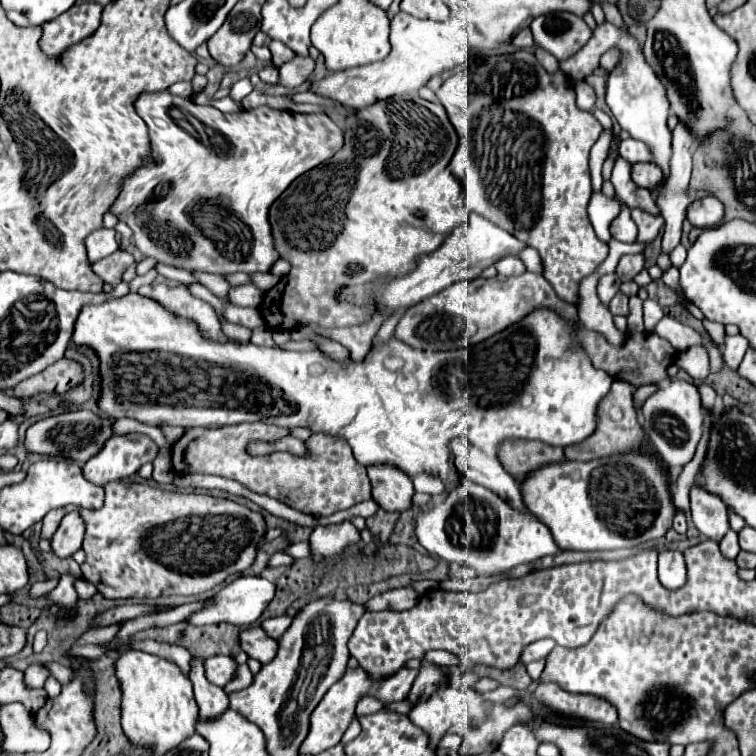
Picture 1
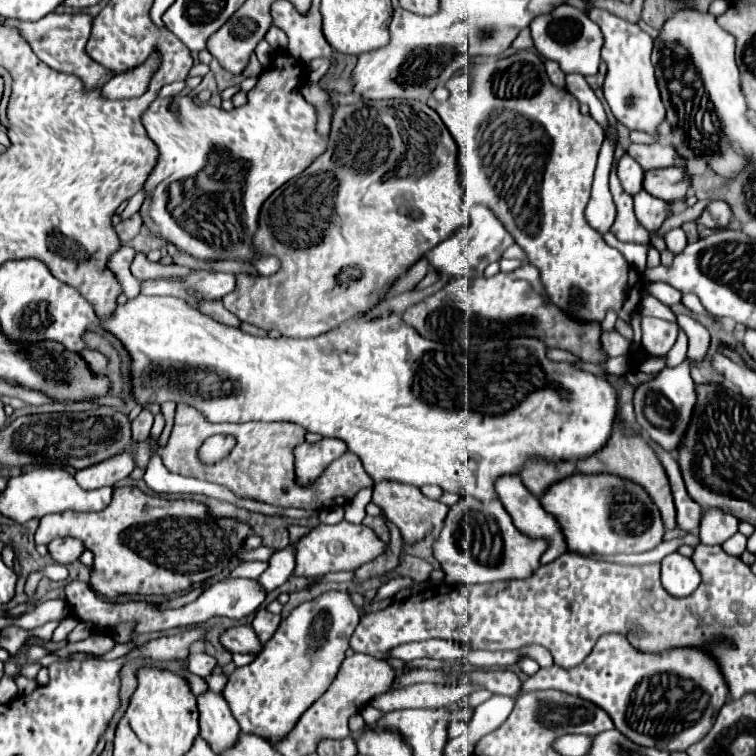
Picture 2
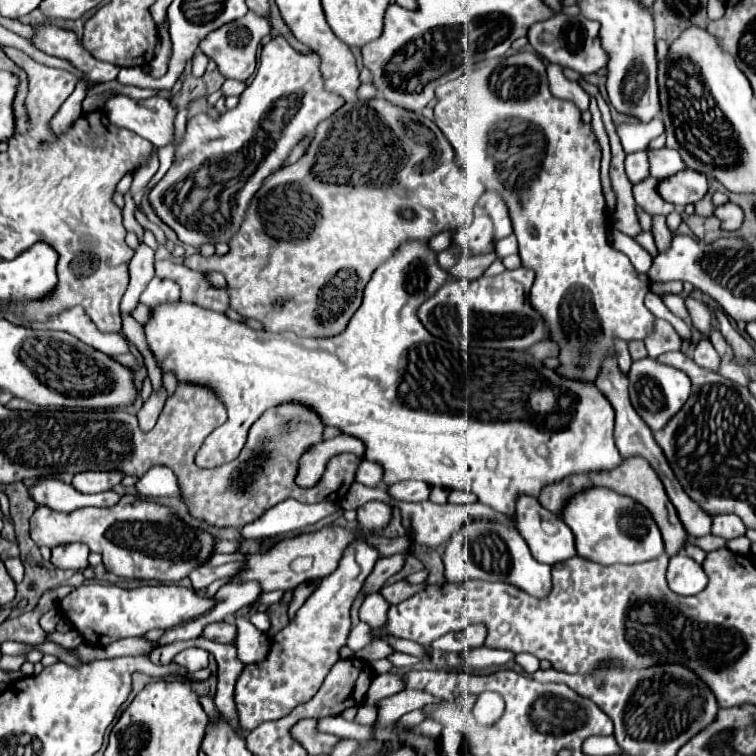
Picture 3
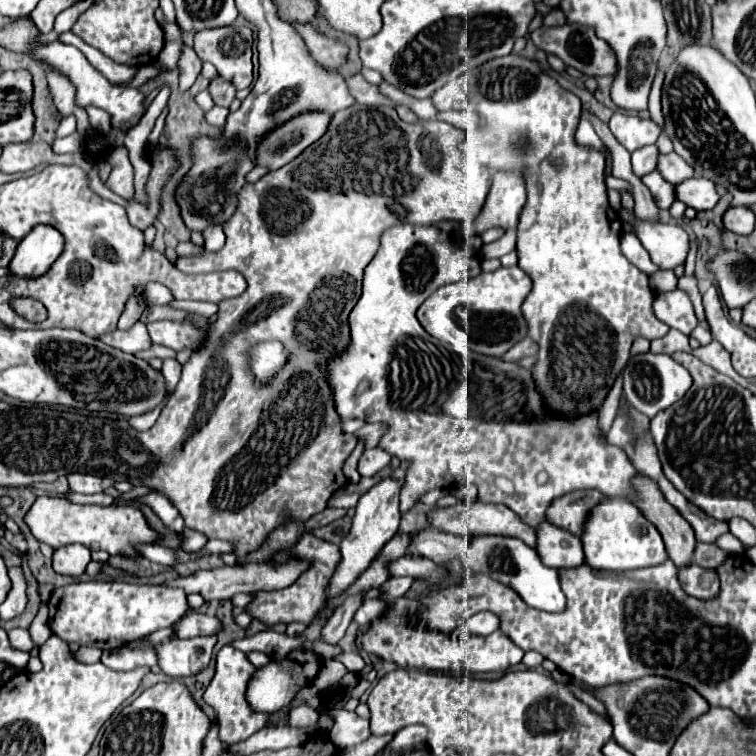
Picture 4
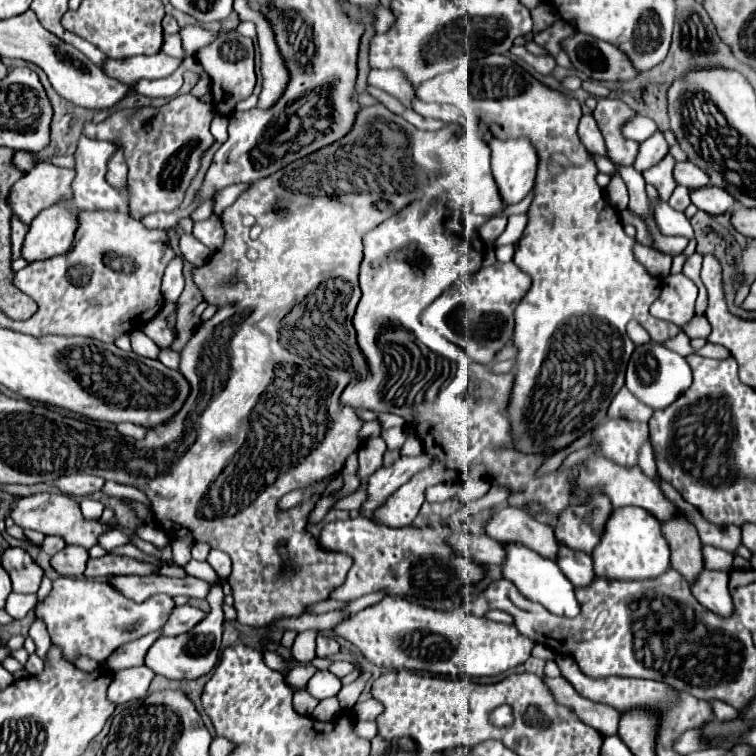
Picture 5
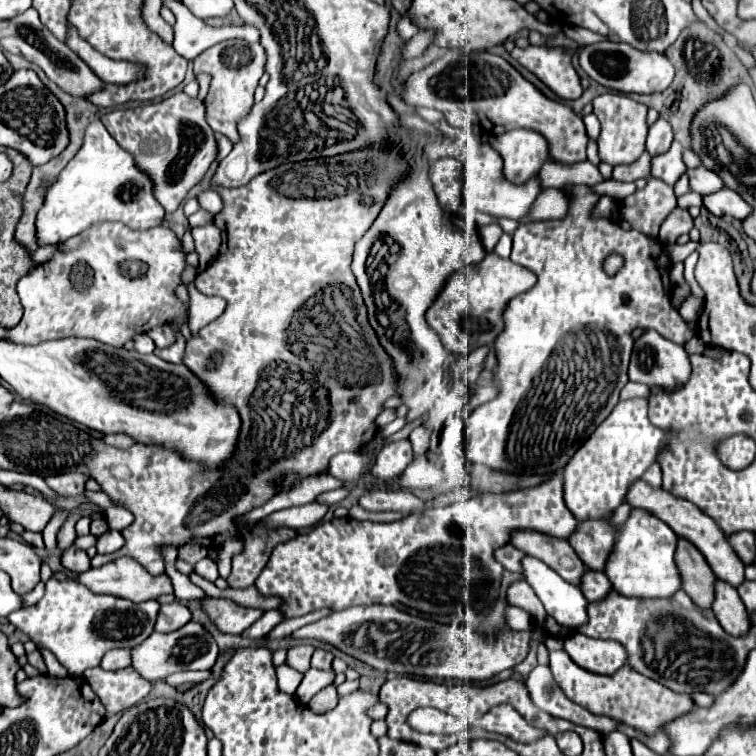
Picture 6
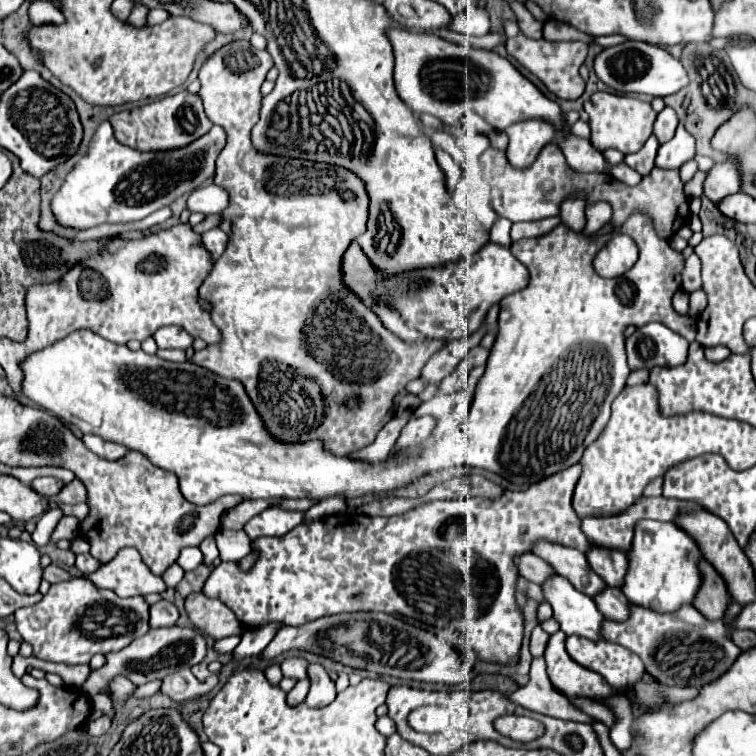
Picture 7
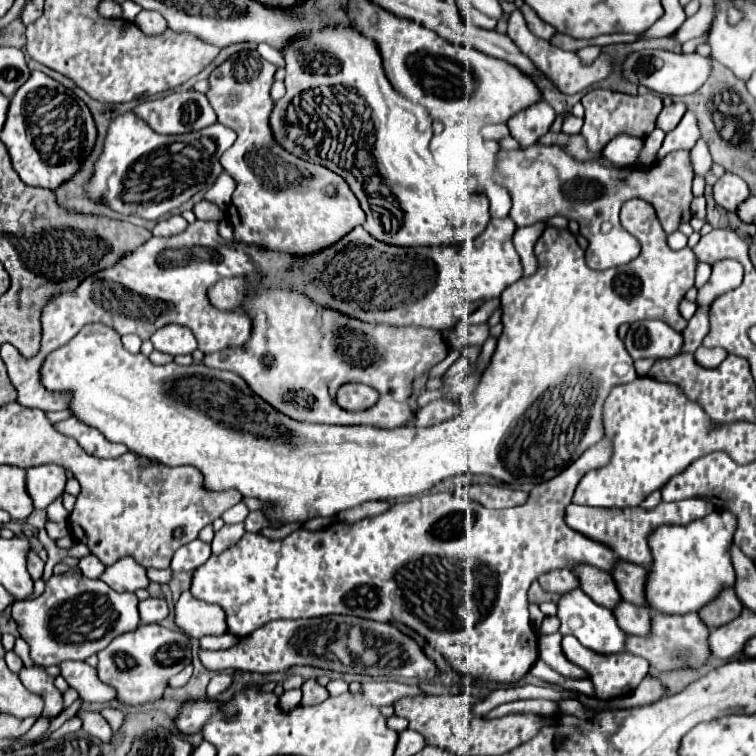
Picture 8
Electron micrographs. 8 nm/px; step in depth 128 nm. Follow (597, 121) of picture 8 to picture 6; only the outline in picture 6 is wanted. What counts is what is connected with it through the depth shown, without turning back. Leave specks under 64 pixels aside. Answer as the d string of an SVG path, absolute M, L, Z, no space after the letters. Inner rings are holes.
M620 94L596 96L592 104L594 104L594 114L602 124L602 132L598 138L598 152L600 152L602 162L612 164L612 166L636 162L644 152L644 142L646 142L646 132L648 132L646 106Z

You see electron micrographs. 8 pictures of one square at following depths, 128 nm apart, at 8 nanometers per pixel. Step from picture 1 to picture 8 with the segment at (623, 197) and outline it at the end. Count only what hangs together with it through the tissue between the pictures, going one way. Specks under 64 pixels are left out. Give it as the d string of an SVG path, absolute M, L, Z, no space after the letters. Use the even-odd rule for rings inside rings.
M674 102L670 106L664 106L658 120L656 120L656 126L660 130L664 130L664 132L670 132L670 130L674 130L678 126L684 112L686 112L686 106L682 102Z

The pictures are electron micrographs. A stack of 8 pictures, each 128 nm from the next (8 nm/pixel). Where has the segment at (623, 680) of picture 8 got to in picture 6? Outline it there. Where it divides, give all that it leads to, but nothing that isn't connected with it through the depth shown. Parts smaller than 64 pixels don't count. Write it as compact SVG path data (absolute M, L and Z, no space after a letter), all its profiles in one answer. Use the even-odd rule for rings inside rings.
M578 632L564 640L564 650L580 668L594 674L614 674L626 662L626 650L618 642L594 640Z

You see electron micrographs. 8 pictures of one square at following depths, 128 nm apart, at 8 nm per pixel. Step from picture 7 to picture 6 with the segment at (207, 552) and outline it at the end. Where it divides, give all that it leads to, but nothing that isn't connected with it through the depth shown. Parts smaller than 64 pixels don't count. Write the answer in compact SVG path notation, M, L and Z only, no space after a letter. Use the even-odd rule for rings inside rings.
M202 558L200 562L196 562L194 572L200 574L202 578L206 578L208 582L216 582L216 578L218 578L218 566L210 558Z

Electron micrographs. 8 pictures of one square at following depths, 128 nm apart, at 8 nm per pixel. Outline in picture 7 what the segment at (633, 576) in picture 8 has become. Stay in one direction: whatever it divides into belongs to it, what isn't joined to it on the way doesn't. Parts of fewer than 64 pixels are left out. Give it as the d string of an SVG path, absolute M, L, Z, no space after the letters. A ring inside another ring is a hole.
M590 546L586 552L586 558L590 562L590 568L596 570L596 574L608 584L608 586L622 586L624 574L628 568L628 558L620 550L604 550L598 546Z

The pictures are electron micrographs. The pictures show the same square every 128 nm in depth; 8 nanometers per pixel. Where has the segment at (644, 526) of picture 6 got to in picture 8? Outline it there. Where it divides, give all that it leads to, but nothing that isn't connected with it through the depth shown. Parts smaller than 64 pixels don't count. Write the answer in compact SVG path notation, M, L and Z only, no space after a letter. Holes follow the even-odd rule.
M716 510L688 526L660 526L654 530L654 534L650 534L654 566L648 568L646 578L648 608L662 614L698 612L714 600L724 586L734 586L730 544L736 526L735 516L726 510Z

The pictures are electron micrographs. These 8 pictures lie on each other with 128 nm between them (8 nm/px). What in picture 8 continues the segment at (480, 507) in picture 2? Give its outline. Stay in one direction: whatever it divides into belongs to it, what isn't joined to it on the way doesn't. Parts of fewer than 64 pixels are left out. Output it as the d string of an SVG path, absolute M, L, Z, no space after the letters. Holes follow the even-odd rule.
M572 590L570 594L562 594L560 600L556 602L558 606L558 620L562 622L560 632L562 634L572 634L584 644L586 648L600 652L600 654L612 654L612 652L622 652L624 650L624 640L626 634L620 630L614 614L606 610L604 606L598 606L590 596L586 596L582 590Z

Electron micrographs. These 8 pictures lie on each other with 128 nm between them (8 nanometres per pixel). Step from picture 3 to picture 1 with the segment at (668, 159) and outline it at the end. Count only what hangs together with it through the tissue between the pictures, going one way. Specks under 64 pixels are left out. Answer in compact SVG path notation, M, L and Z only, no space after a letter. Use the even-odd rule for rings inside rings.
M628 138L628 140L622 140L620 142L620 156L624 160L628 160L630 164L634 162L650 162L652 160L652 154L648 150L648 146L640 140L634 140L634 138Z

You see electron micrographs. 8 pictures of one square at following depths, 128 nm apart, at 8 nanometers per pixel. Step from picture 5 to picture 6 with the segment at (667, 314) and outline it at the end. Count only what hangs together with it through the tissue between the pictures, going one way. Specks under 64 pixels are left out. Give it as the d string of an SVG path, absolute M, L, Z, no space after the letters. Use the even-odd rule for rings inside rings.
M680 262L674 264L672 270L670 270L670 282L672 282L672 296L670 296L670 300L672 300L672 306L674 306L676 310L678 310L678 308L682 306L682 302L692 294L688 282L684 280L682 270L684 270L684 266L682 266Z

